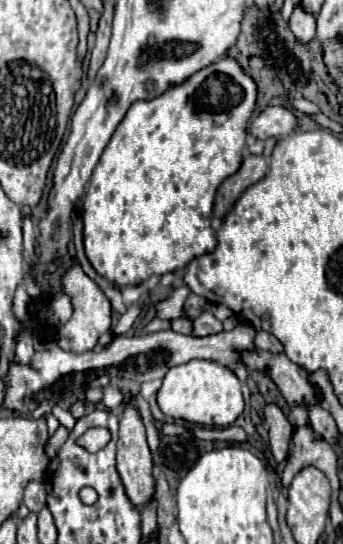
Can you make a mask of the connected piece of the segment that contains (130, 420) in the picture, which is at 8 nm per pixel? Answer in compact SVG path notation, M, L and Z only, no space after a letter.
M129 400L125 404L123 416L119 420L119 440L117 440L117 470L123 478L123 486L127 496L131 498L131 502L135 506L143 506L147 504L153 494L155 494L155 478L153 478L153 460L151 460L151 452L147 446L147 438L145 438L145 426L143 420L135 408L135 400Z

